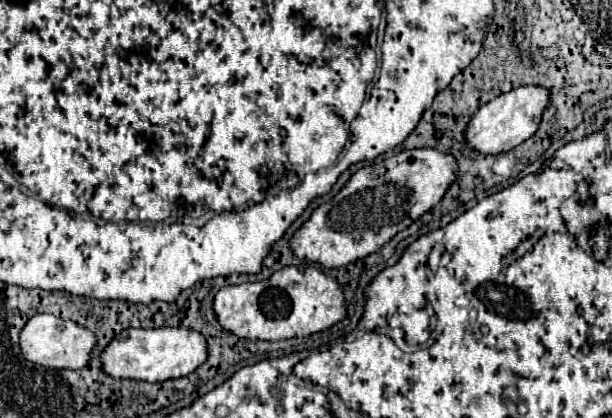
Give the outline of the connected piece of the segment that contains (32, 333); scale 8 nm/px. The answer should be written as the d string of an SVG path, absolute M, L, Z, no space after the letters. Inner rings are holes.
M35 314L27 320L25 328L19 334L19 346L21 352L27 360L45 366L45 368L69 368L69 370L77 370L77 368L85 368L89 364L89 354L95 346L95 336L91 330L71 322L71 320L61 320L53 314Z

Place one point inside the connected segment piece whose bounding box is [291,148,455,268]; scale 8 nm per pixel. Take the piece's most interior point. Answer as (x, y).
(380, 200)

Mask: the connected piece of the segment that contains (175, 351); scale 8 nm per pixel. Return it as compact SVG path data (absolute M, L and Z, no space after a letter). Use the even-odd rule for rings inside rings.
M127 328L115 336L101 352L101 370L113 378L165 382L191 374L207 360L205 338L189 328Z

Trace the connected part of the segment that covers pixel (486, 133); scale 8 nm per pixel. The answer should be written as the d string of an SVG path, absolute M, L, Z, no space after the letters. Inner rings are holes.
M519 86L507 94L501 94L495 100L483 104L473 114L473 118L469 120L469 128L465 128L465 142L469 144L469 148L481 154L509 152L535 134L547 104L549 92L541 86Z

